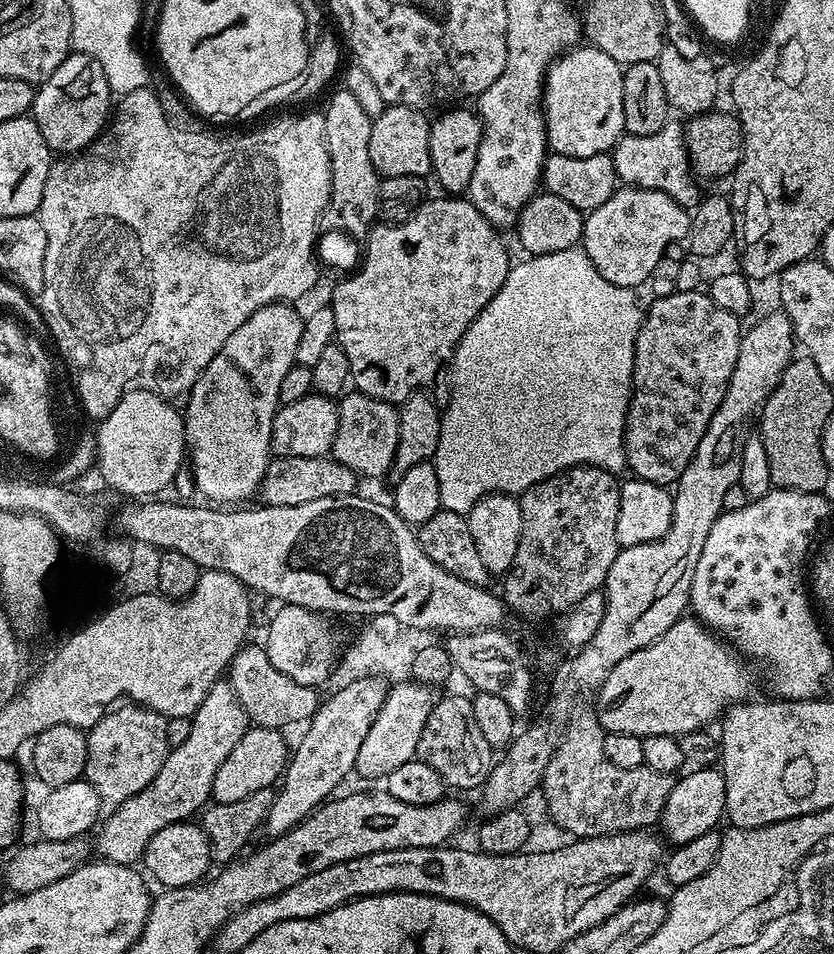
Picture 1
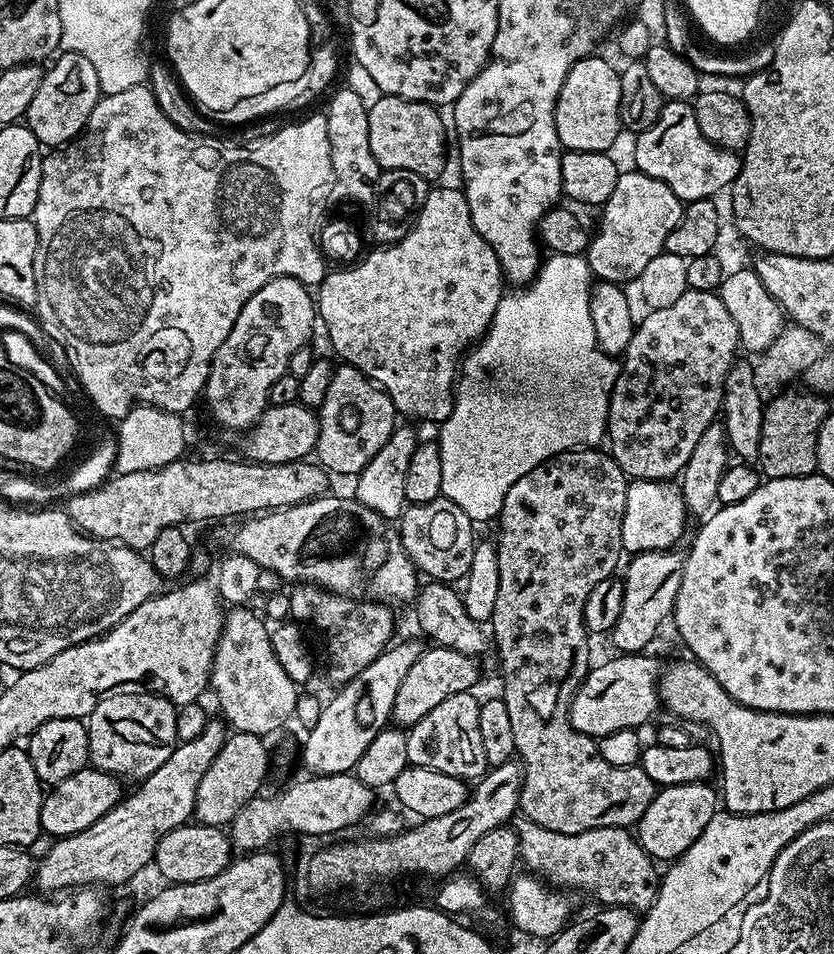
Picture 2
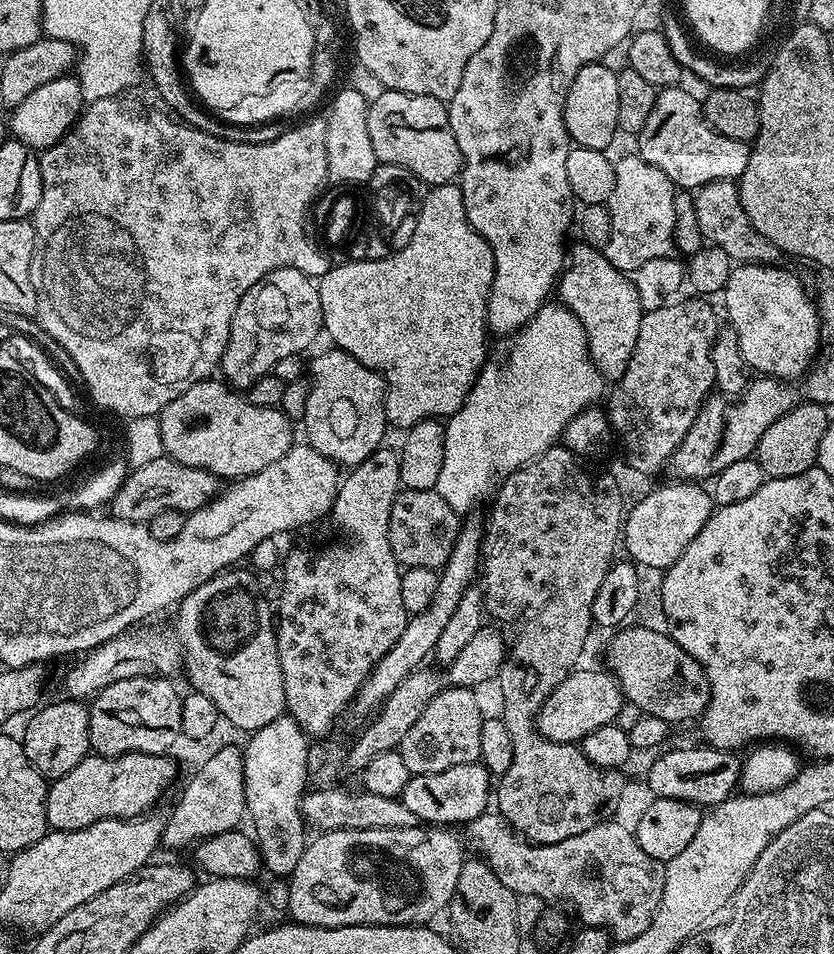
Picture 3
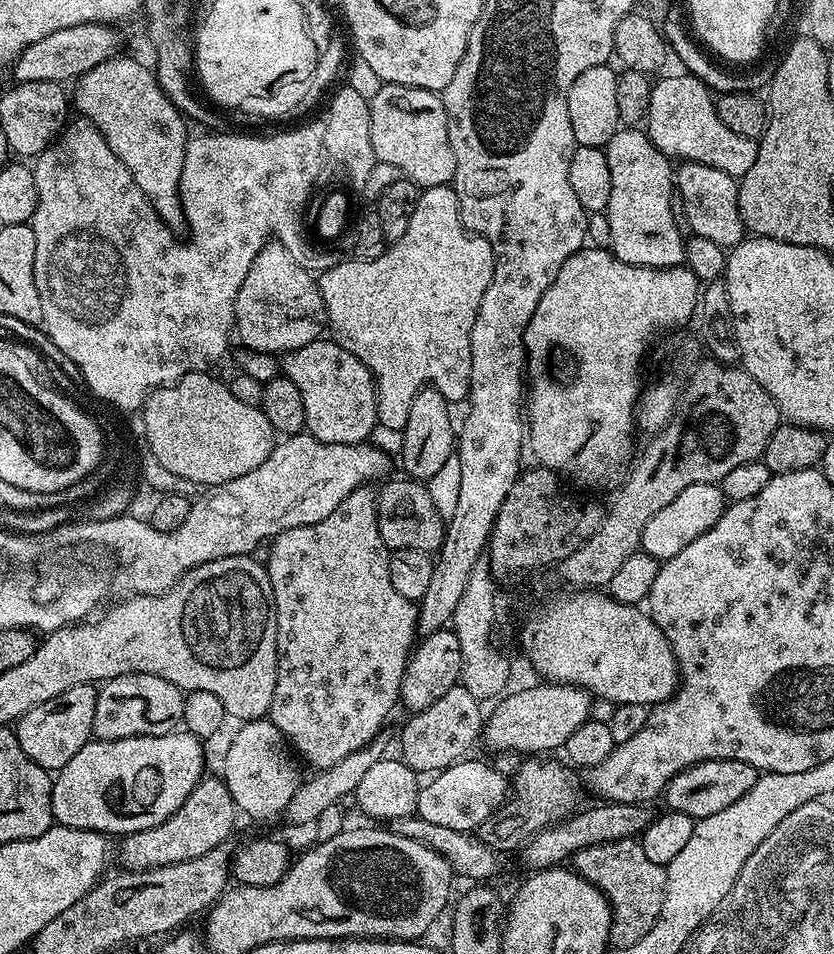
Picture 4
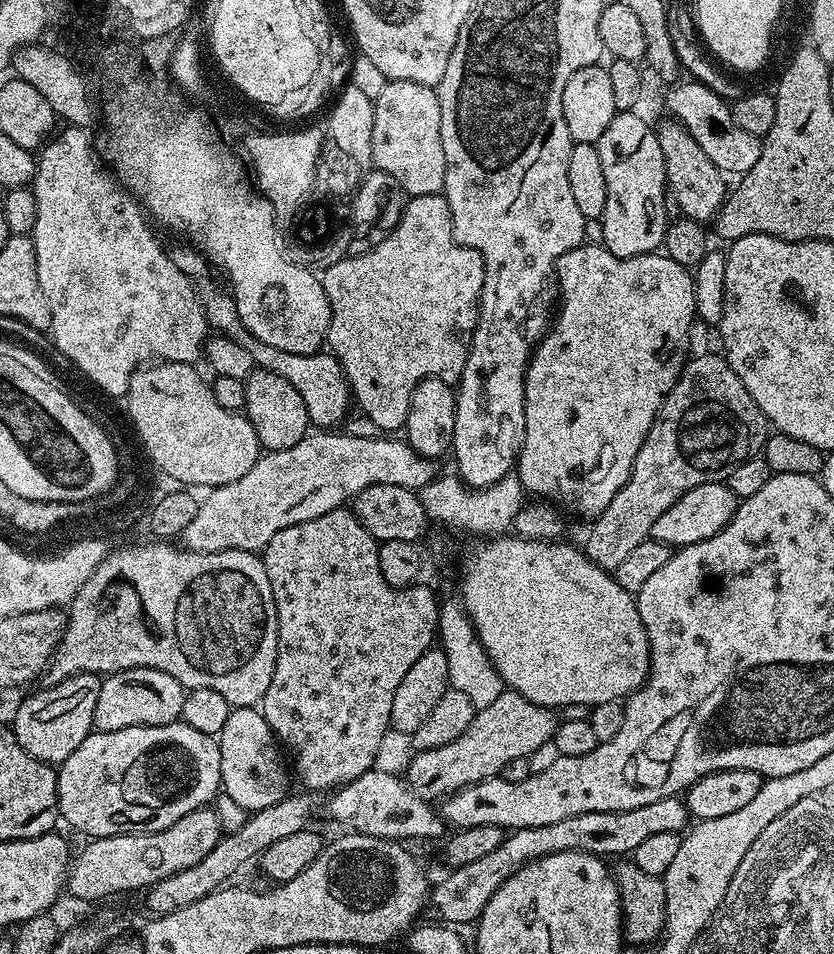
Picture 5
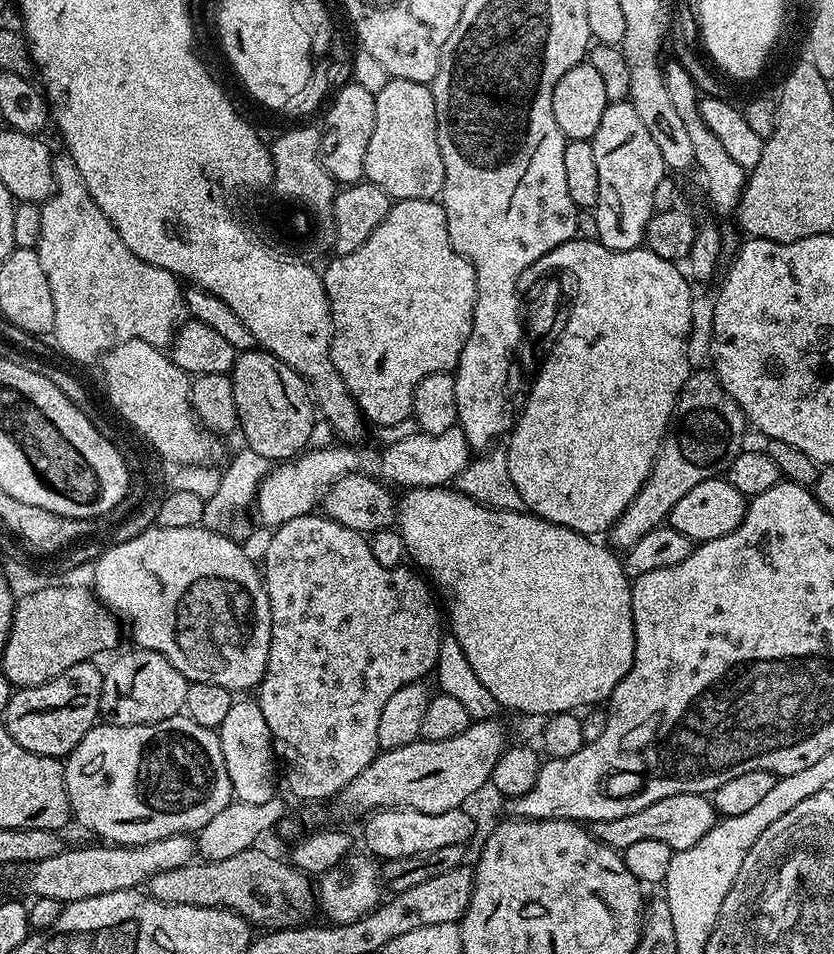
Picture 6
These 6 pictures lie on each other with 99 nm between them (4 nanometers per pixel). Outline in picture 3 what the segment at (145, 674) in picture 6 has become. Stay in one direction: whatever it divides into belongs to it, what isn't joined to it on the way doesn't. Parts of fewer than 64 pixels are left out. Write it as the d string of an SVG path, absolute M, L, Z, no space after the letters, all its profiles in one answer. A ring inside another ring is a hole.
M162 676L122 678L91 697L90 748L98 756L121 756L131 752L168 754L182 733L182 692Z

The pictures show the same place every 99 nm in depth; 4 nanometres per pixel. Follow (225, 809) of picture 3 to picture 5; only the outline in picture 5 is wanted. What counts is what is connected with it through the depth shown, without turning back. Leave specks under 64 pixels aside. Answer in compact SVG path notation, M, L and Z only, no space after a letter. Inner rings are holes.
M209 806L206 808L199 808L190 814L186 814L186 818L178 818L178 822L174 822L174 826L166 826L166 830L158 830L157 832L139 832L138 834L122 834L121 836L97 836L87 841L88 845L81 850L80 853L75 853L74 859L71 861L68 869L68 882L66 885L67 895L72 895L76 900L104 900L107 896L116 896L119 892L136 892L147 890L152 885L162 882L166 878L170 878L174 874L178 874L182 870L190 870L190 866L198 866L198 862L202 862L202 858L206 858L206 854L210 854L210 850L214 850L214 846L219 842L222 835L219 814L215 807Z

